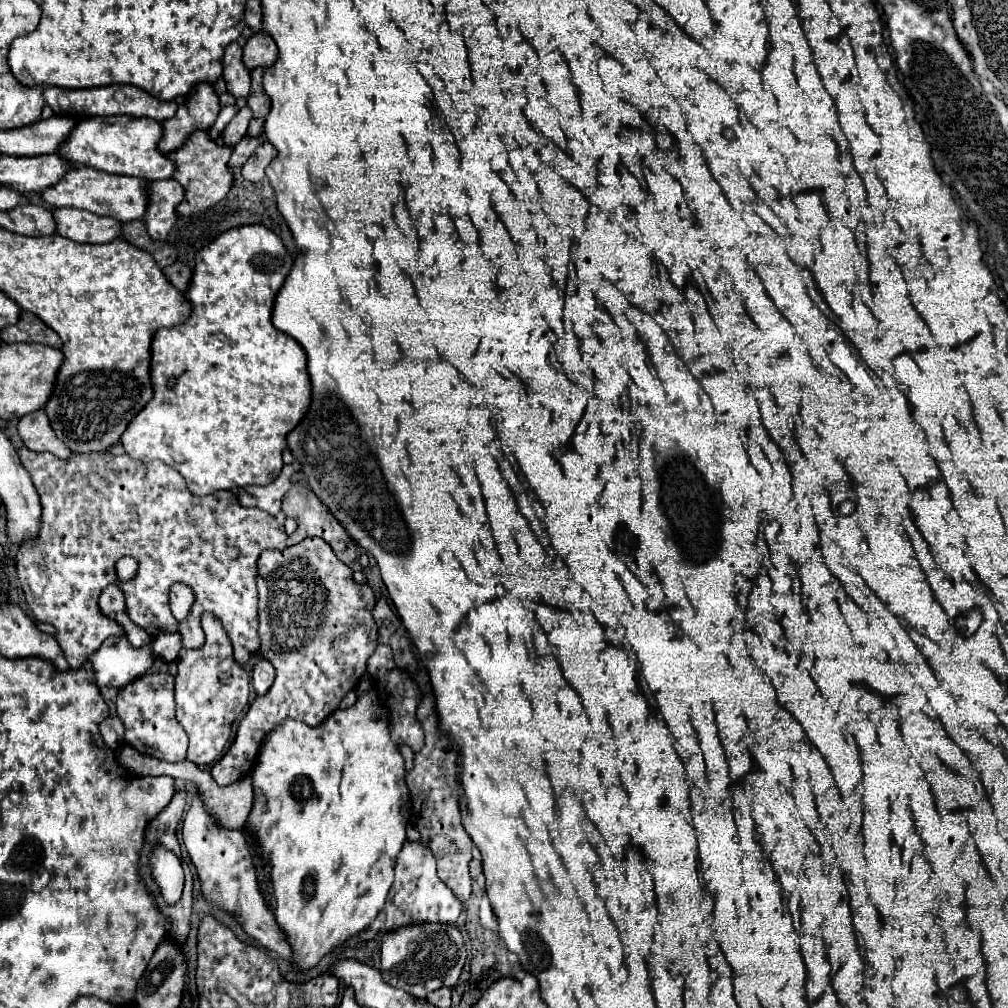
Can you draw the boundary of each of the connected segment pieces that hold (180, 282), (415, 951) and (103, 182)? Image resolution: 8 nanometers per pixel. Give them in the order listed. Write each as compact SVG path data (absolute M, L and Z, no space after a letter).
M174 262L174 264L170 264L170 266L164 268L164 274L166 274L166 278L168 278L170 282L174 282L172 286L176 286L178 290L184 292L184 290L188 288L192 270L190 270L186 264L182 264L182 262Z
M418 924L404 926L384 934L380 946L380 972L382 978L414 998L426 998L436 988L452 988L462 972L466 962L466 948L462 934L456 926L450 924Z
M78 166L78 170L70 168L70 172L66 172L54 186L44 190L40 198L56 208L80 208L98 216L111 216L120 222L130 222L142 218L142 184L146 182L138 182L138 178L98 174L98 170L82 170L82 166Z

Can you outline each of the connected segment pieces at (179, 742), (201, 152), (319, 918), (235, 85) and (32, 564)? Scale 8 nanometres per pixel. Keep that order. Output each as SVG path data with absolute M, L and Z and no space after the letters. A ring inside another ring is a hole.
M168 672L144 674L124 686L116 700L118 718L124 724L124 740L138 752L154 756L166 762L178 762L186 758L186 732L178 726L174 716L174 676Z
M202 130L190 134L190 138L186 138L182 148L168 154L168 158L176 166L172 178L176 182L180 182L184 188L184 202L180 202L176 208L178 216L192 216L196 212L202 212L202 210L214 206L216 202L220 202L228 194L228 190L232 188L232 174L228 168L230 154L232 154L232 148L210 142L208 132L202 132Z
M374 690L364 692L362 696L358 696L356 704L346 708L346 710L336 710L334 714L330 714L330 718L326 718L326 722L322 722L320 726L308 726L300 720L292 720L286 718L282 724L274 726L260 750L258 750L258 758L254 764L254 770L250 774L252 778L252 786L254 786L254 804L252 804L252 812L246 820L246 832L252 836L252 840L258 844L260 852L264 854L264 858L270 864L270 888L274 894L274 900L278 904L278 908L272 912L280 930L286 934L286 940L292 948L292 964L298 966L298 972L304 974L312 968L312 964L318 964L326 954L330 954L336 946L344 944L350 936L354 936L356 932L368 928L372 924L372 920L378 916L378 912L384 906L386 894L394 882L394 864L396 864L396 856L402 850L402 844L406 840L406 827L411 819L411 809L406 806L411 804L410 794L406 790L406 782L404 782L406 770L404 770L404 760L398 752L398 746L394 748L394 744L390 742L390 732L388 732L388 714L386 710L382 710L378 696Z
M236 42L226 48L222 68L222 78L226 82L228 94L234 98L246 98L250 94L250 72L242 64L242 48Z
M24 448L18 450L18 456L22 466L28 470L44 508L38 540L32 542L30 548L20 548L16 556L20 584L36 620L48 622L56 628L56 640L72 668L82 666L82 662L86 662L86 658L98 650L108 636L124 636L124 630L114 620L106 618L98 608L98 596L110 584L118 584L122 588L126 596L128 618L146 630L148 636L156 638L162 632L178 630L182 634L184 648L198 648L204 644L200 616L204 612L212 612L226 626L236 660L242 666L248 662L248 658L260 646L256 562L262 550L286 548L286 532L280 530L272 514L266 514L258 508L240 506L234 492L228 490L198 498L190 494L184 478L164 462L144 464L128 458L128 454L112 456L110 452L72 454L70 462L62 462L52 454L36 454ZM122 556L132 556L138 560L136 576L130 578L130 582L120 582L114 568ZM174 582L186 582L196 594L192 612L184 622L176 622L170 612L168 592ZM64 610L76 610L74 618L66 620Z

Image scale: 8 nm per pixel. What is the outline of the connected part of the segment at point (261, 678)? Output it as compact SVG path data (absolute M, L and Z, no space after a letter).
M258 660L252 668L252 682L256 688L256 694L266 694L266 690L272 686L276 674L274 674L274 666L268 660Z

